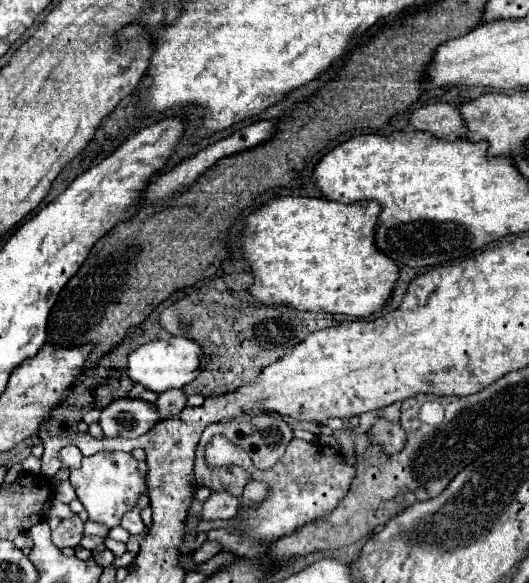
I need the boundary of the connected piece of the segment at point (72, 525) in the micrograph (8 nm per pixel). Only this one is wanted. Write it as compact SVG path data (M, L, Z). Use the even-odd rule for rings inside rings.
M77 514L71 516L69 520L63 520L63 522L53 530L51 538L53 538L53 542L55 542L59 548L65 548L65 546L75 548L75 546L81 542L81 538L83 538L83 520L81 520Z

